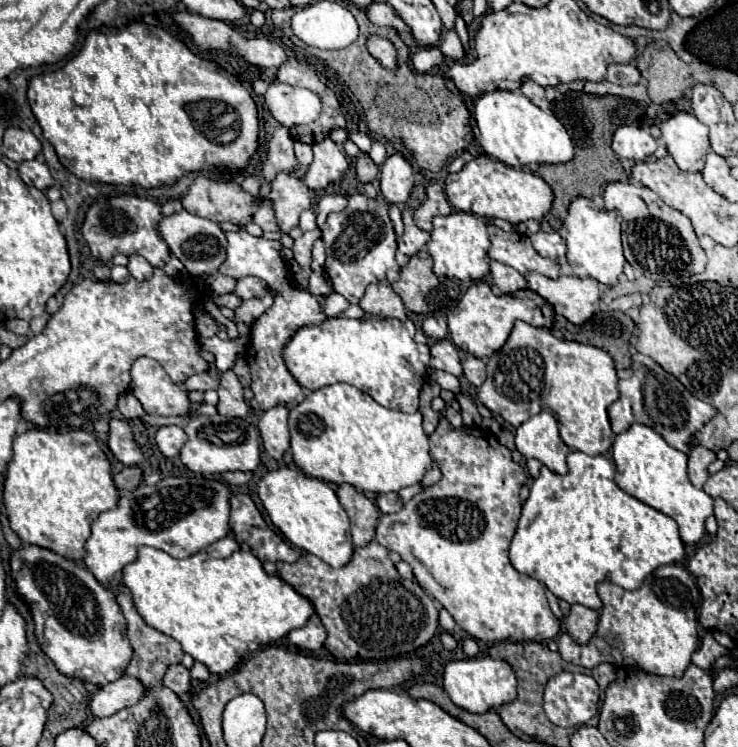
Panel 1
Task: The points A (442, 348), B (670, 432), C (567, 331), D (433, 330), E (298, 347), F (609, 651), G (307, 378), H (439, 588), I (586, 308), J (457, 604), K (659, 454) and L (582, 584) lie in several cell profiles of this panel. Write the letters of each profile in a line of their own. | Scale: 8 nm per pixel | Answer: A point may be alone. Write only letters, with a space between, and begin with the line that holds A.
A
B
C
D
E G
F
H J
I
K
L

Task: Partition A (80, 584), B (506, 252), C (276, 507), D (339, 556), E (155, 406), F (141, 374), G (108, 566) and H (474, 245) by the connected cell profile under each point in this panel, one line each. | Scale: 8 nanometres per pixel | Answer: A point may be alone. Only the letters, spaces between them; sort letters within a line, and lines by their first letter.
A
B
C D
E F
G
H

